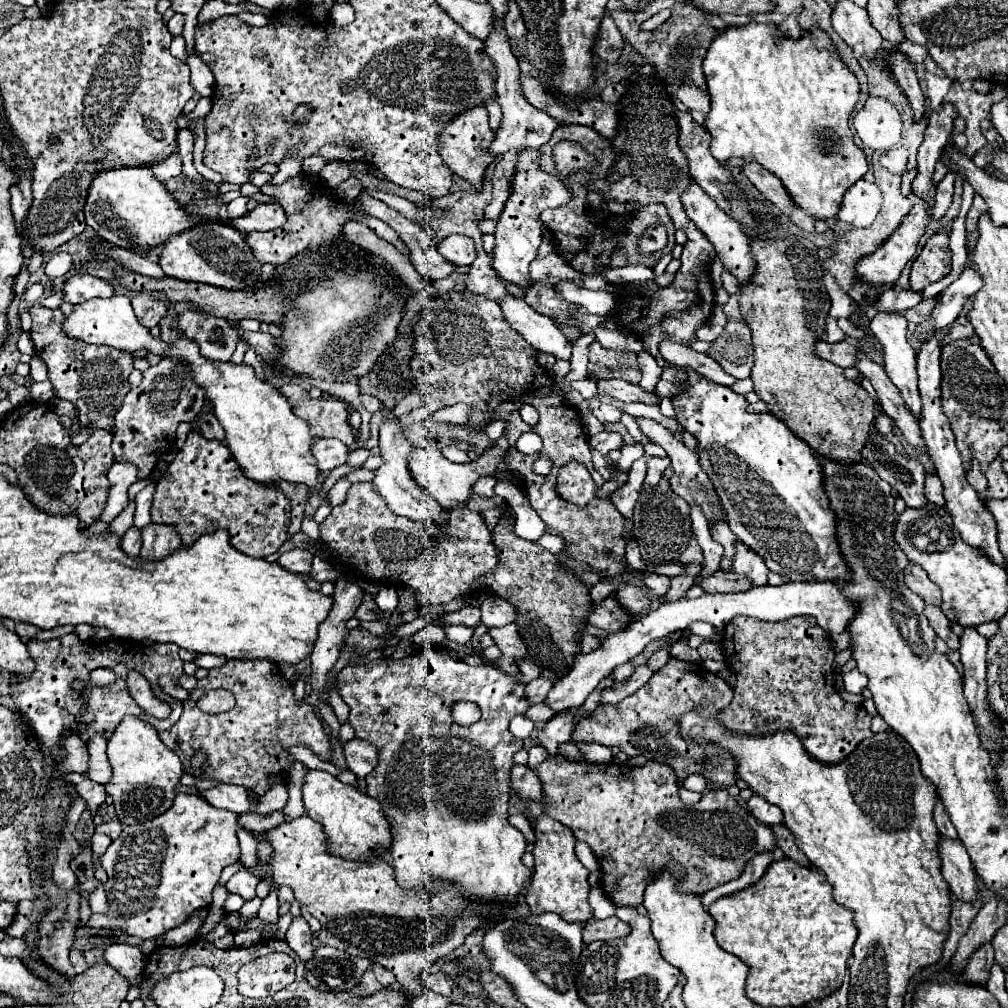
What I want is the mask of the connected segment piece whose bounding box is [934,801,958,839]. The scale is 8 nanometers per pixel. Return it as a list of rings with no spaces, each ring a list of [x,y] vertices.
[[[942,801],[936,803],[934,821],[936,821],[936,827],[938,827],[940,835],[944,835],[944,837],[948,837],[948,839],[958,839],[958,833],[956,833],[956,829],[954,829],[954,825],[952,825],[952,821],[950,821],[950,817],[948,817],[948,813],[946,813],[946,809],[944,809],[944,805],[942,805]]]

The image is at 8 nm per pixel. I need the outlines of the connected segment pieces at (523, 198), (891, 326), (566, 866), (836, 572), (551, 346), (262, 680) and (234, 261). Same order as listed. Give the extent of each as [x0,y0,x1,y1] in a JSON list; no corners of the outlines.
[[492,149,548,289],[870,313,920,421],[526,815,592,923],[672,367,850,581],[498,295,572,359],[160,661,332,801],[160,221,262,291]]

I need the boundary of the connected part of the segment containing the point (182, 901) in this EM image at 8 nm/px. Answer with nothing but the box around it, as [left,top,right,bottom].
[88,793,240,939]

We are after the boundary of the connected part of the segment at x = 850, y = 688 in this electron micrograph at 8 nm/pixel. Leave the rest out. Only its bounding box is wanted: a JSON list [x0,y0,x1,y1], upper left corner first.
[844,669,868,693]

